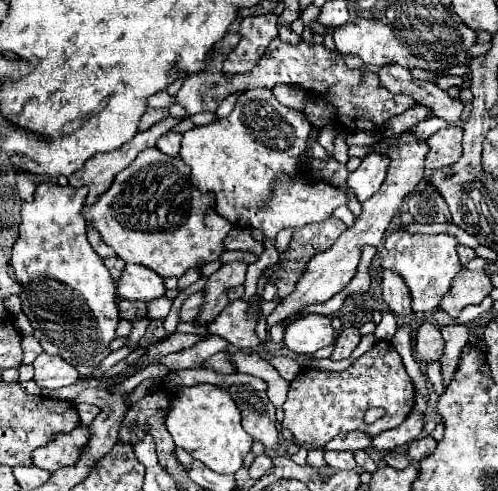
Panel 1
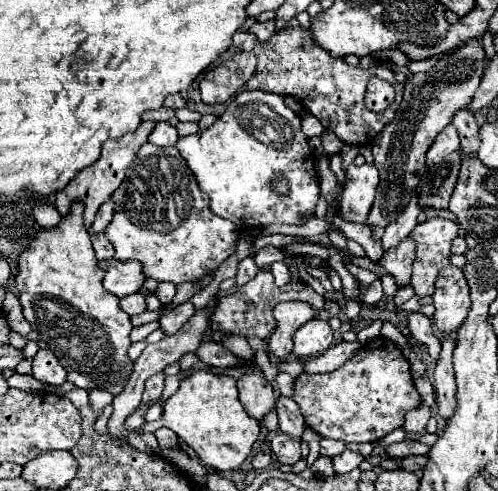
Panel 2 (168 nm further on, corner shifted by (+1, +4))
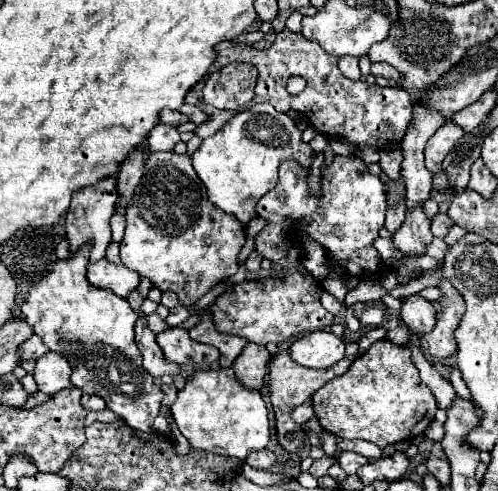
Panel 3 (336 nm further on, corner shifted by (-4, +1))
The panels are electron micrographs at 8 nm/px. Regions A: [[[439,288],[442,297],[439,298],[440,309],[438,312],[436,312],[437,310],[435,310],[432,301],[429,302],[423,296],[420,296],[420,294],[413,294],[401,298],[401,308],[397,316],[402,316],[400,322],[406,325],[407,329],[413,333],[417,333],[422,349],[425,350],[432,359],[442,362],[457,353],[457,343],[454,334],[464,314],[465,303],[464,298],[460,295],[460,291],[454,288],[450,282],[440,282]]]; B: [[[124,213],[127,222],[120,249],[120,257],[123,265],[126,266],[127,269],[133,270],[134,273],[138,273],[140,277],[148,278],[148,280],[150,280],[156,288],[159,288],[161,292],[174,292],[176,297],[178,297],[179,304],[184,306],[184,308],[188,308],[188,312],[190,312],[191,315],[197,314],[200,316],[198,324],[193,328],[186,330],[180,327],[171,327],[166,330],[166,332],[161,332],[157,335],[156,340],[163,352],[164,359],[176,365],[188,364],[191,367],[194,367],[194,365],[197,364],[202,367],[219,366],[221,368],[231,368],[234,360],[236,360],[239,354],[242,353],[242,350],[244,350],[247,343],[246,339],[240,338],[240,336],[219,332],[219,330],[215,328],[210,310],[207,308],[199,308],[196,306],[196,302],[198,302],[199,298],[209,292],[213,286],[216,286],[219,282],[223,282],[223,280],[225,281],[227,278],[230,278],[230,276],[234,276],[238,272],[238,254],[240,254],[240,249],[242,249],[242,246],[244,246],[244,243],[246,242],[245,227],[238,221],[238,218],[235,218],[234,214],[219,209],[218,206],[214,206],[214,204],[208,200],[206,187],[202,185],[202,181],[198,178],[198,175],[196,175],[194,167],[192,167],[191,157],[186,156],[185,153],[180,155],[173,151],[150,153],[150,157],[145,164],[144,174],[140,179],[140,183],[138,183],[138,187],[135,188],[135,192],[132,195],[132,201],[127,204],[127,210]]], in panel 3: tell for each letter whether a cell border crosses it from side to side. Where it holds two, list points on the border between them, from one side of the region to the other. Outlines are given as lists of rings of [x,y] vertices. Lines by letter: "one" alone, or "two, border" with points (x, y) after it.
A: two, border (437, 312), (433, 327), (424, 333), (417, 334)
B: two, border (188, 330), (187, 333), (193, 339), (212, 345), (219, 351), (217, 365)

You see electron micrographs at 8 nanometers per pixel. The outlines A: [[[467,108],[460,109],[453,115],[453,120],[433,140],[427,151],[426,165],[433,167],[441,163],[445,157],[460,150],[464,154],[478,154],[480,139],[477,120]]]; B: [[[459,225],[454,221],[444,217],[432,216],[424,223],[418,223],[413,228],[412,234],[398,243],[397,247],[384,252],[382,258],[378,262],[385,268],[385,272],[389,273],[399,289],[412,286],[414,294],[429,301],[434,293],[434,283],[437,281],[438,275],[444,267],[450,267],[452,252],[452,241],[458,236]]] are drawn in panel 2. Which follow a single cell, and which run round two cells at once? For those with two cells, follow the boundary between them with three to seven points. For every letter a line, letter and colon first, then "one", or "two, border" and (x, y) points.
A: two, border (451, 124), (458, 135), (460, 150)
B: two, border (408, 237), (414, 244), (411, 274), (409, 276), (410, 285)

